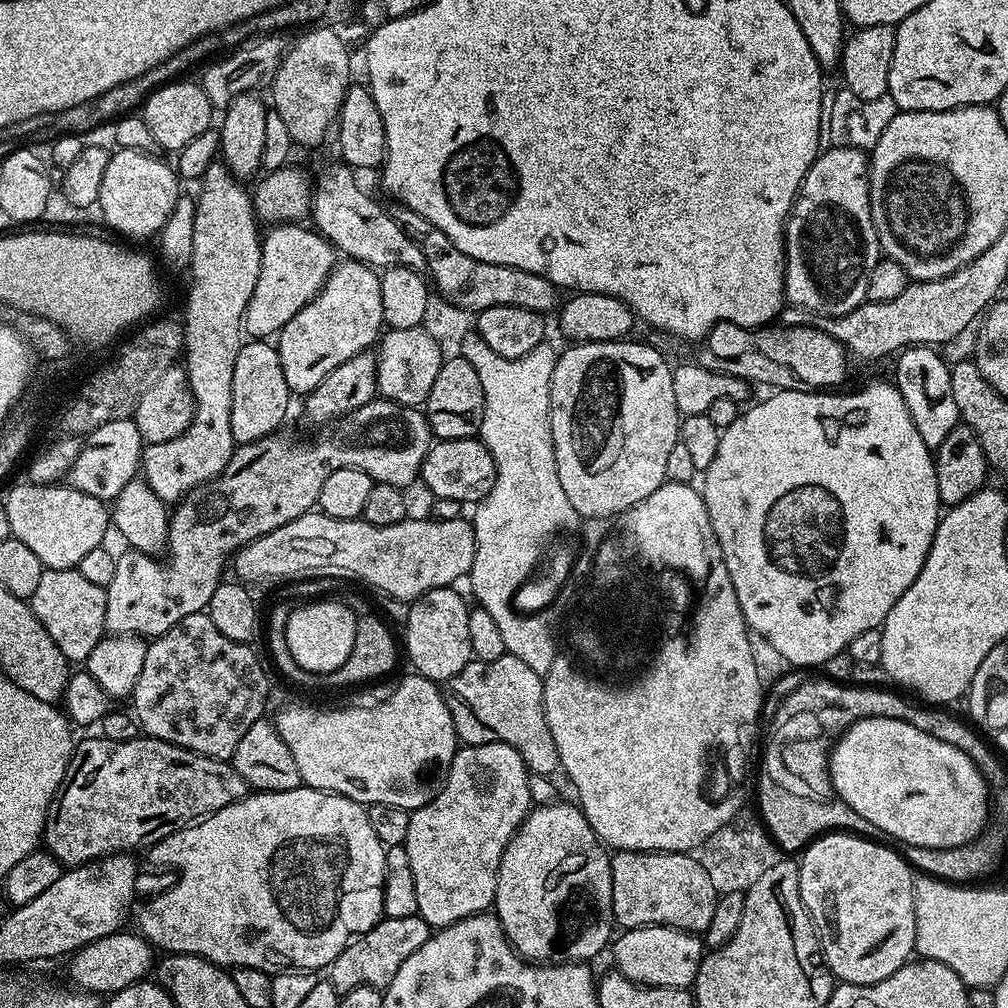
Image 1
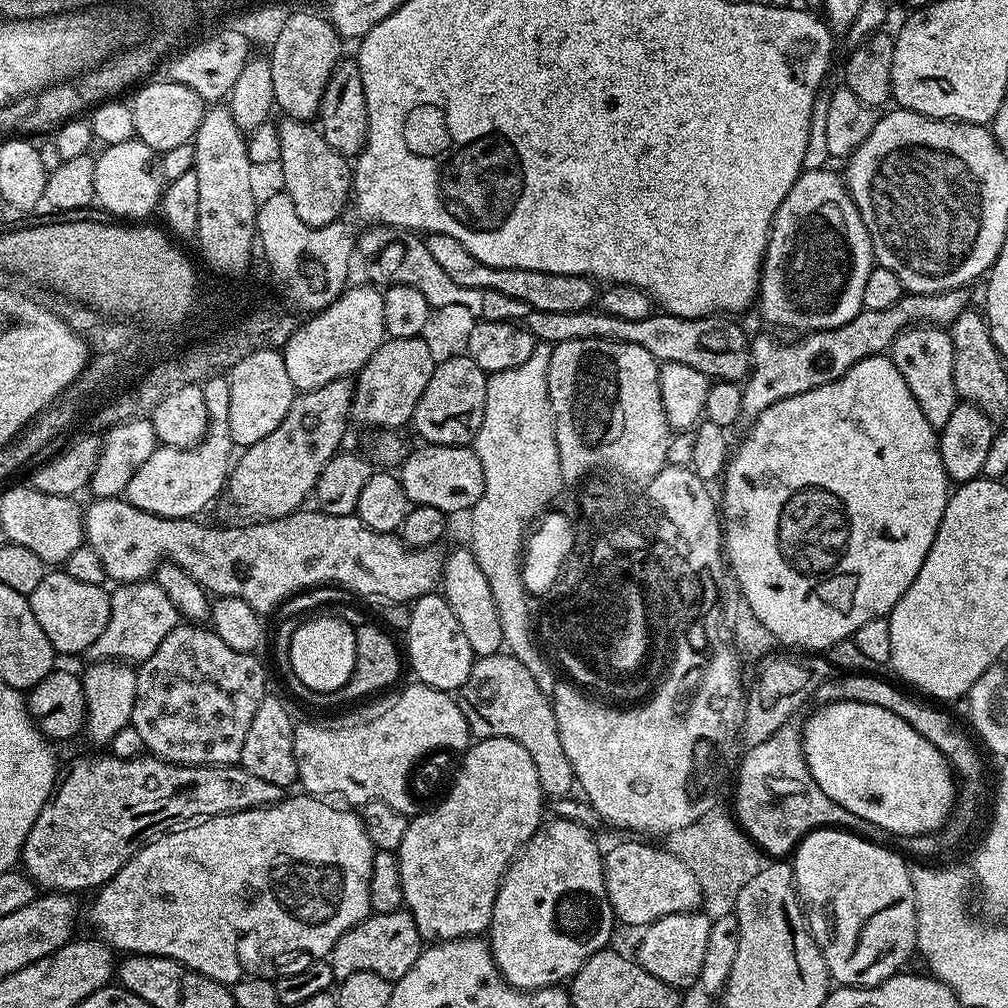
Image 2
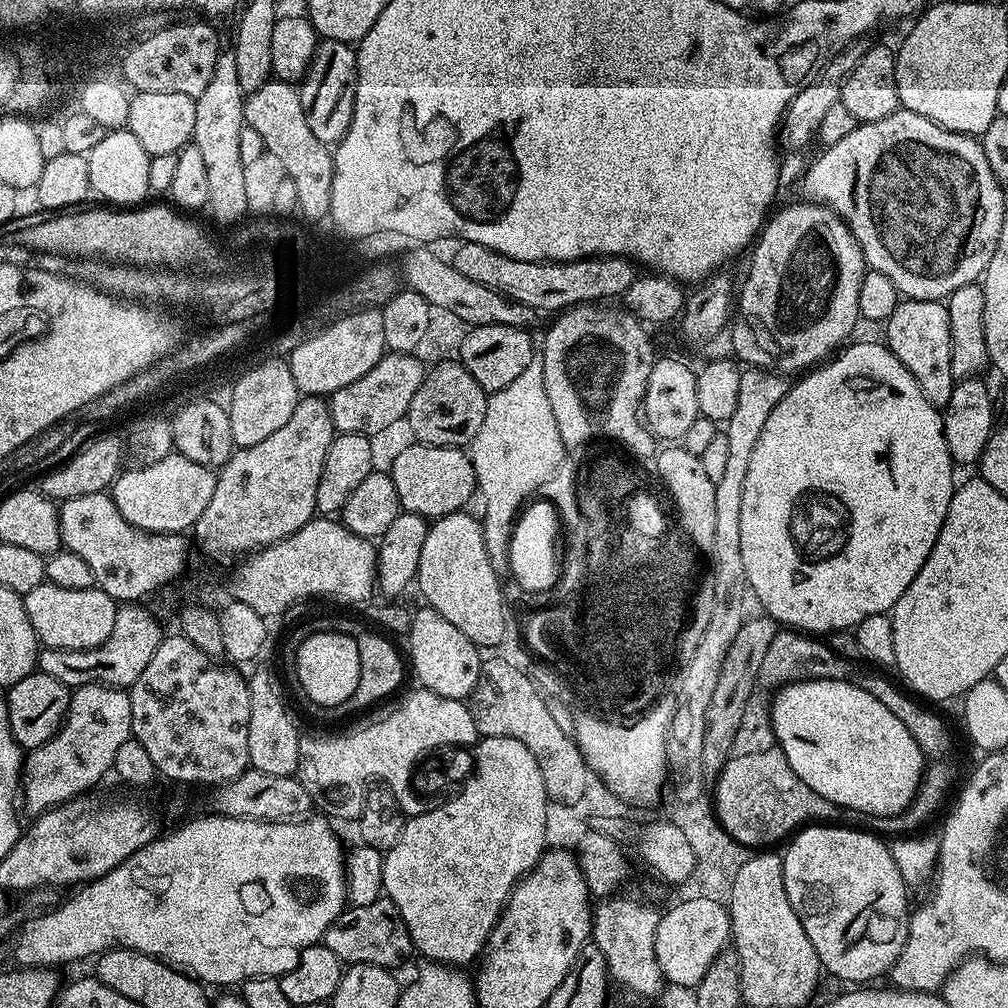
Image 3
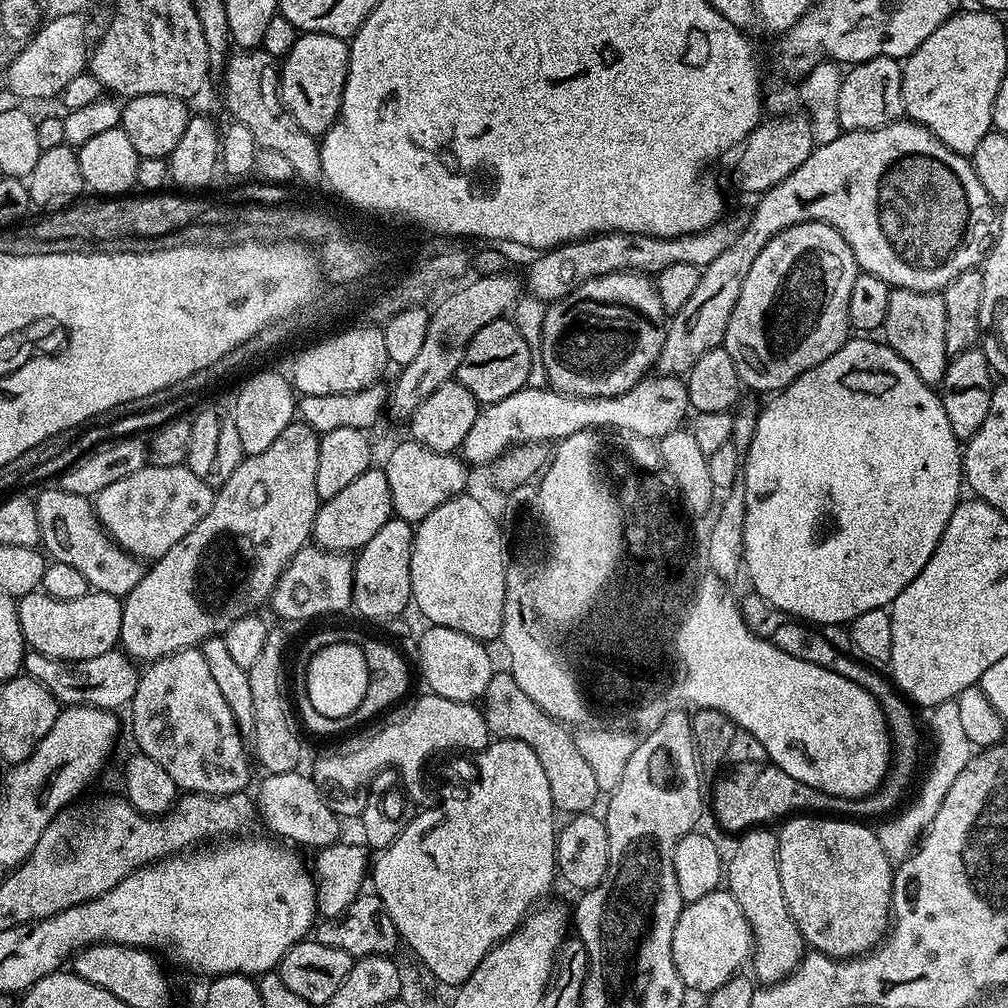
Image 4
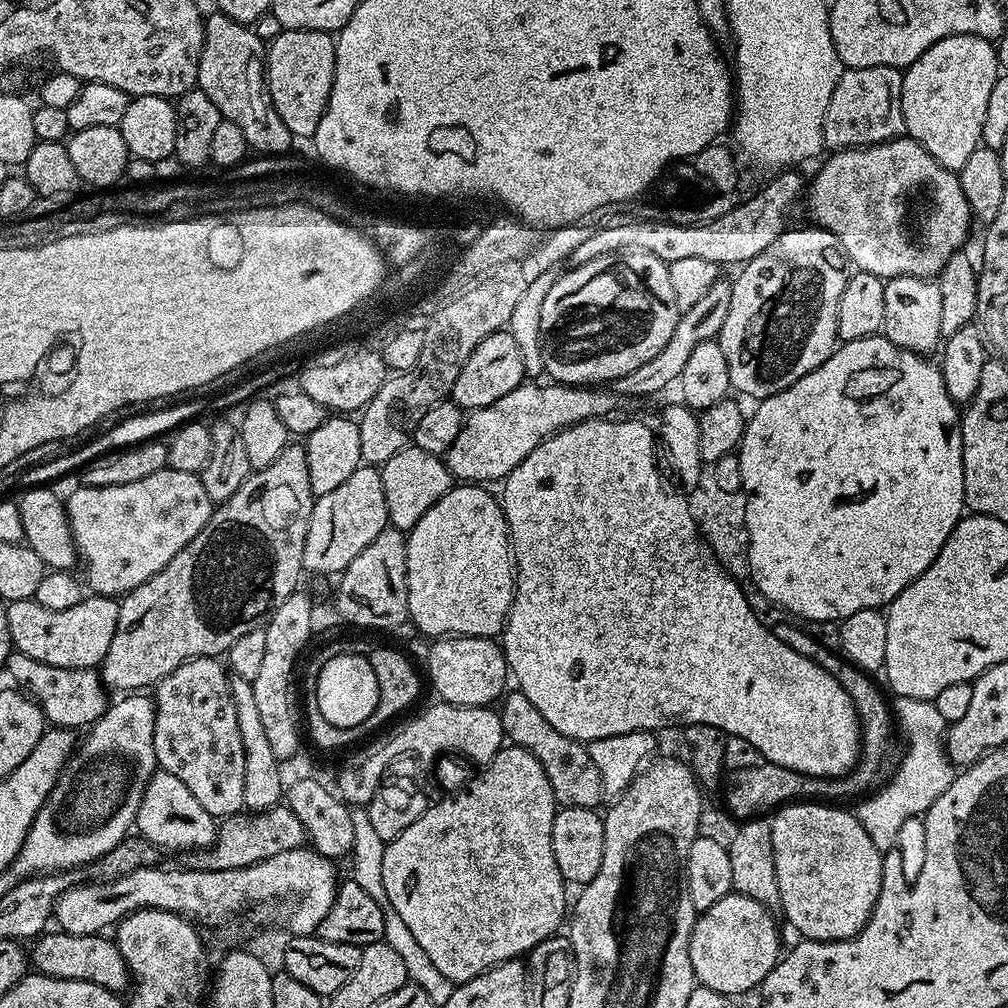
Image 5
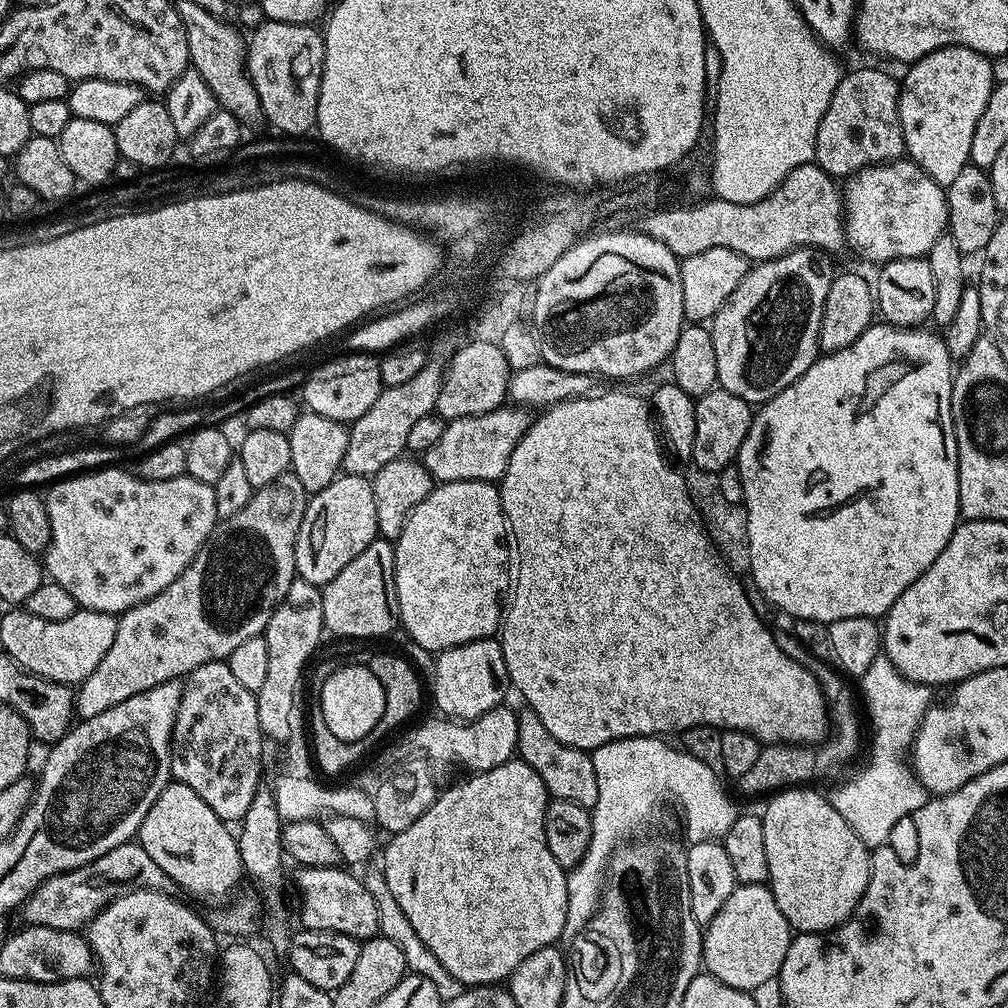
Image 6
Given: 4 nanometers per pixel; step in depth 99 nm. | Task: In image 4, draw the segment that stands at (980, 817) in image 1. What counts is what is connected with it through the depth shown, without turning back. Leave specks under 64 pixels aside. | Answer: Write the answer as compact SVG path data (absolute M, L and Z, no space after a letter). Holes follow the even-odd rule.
M707 580L704 582L704 585L700 587L699 597L692 603L692 609L688 608L690 614L684 616L683 628L680 628L678 634L678 647L682 650L680 656L683 656L686 661L684 692L687 701L702 704L710 711L720 711L733 721L737 729L752 732L754 738L761 740L771 763L783 770L790 778L796 778L808 787L823 788L826 794L847 800L858 800L861 796L868 796L879 788L884 782L884 777L888 775L888 769L892 763L892 738L884 711L876 705L872 695L865 692L862 686L858 686L836 673L831 673L830 670L816 667L814 662L792 659L790 654L780 651L778 645L774 644L771 639L753 636L752 632L744 627L738 600L727 591L720 592L722 590L721 582L708 582Z

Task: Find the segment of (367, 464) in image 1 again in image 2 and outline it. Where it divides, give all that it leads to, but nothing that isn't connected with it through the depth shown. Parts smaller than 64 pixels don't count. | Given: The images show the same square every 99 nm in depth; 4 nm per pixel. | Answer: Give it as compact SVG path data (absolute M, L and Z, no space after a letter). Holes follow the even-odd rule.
M151 579L136 584L122 584L111 593L110 622L106 630L95 640L86 653L89 661L119 660L121 662L143 662L162 646L162 638L170 634L181 623L180 611L166 598L166 594Z

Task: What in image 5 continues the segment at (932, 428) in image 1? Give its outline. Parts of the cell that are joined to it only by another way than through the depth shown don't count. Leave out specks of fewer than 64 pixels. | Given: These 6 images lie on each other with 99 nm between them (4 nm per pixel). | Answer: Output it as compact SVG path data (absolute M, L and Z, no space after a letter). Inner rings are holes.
M893 276L885 283L884 289L886 314L882 335L899 348L909 348L921 354L935 353L942 340L942 290L939 283L923 276Z

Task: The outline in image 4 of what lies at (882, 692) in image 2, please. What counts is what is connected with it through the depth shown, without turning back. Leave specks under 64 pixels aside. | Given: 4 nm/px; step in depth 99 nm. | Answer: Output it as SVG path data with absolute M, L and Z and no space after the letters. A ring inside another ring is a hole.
M891 683L885 686L884 705L880 709L884 711L884 717L890 729L892 738L892 763L888 769L888 775L884 777L884 782L879 788L875 789L868 796L861 796L858 800L845 799L843 801L846 806L846 817L868 818L864 816L880 816L879 818L887 818L893 815L909 799L910 793L913 791L914 785L918 780L916 767L920 764L920 728L916 725L915 714L907 706L909 707L901 699L897 689Z

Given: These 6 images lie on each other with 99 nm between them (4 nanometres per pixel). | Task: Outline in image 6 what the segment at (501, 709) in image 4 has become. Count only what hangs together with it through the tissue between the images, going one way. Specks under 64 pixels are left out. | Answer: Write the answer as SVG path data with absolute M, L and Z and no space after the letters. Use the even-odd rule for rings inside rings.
M530 710L521 711L518 715L518 742L516 751L519 759L526 761L542 778L549 797L552 800L574 802L574 806L582 806L591 810L598 802L598 774L594 774L594 762L591 755L583 748L569 748Z

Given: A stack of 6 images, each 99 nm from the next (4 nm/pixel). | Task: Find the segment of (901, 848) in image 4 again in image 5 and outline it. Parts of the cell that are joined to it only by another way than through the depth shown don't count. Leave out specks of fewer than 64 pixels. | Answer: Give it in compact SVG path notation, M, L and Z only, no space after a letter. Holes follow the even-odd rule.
M895 697L894 720L899 731L901 728L908 735L908 753L901 760L899 757L898 767L884 787L863 797L854 808L854 815L862 822L866 834L870 834L870 842L882 854L897 847L896 839L911 816L923 817L928 807L952 785L954 765L946 755L946 723L936 706L931 700Z

